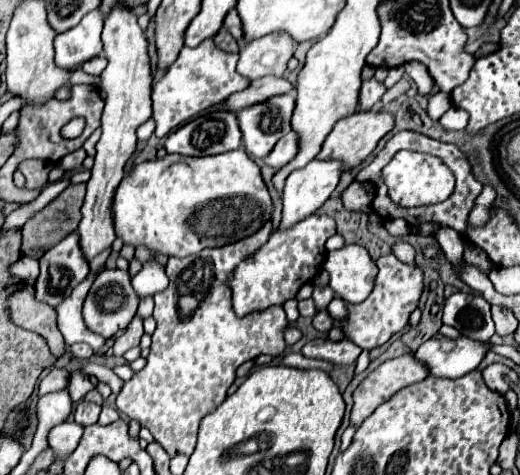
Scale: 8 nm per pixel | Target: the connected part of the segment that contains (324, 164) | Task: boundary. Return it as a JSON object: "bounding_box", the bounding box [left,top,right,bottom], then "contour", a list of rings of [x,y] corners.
{"bounding_box":[276,159,344,231],"contour":[[[312,159],[306,167],[292,171],[286,179],[286,187],[284,187],[284,193],[282,193],[282,203],[284,203],[282,221],[280,221],[276,231],[290,229],[298,221],[306,219],[312,213],[316,213],[324,205],[324,201],[330,197],[330,193],[336,189],[342,171],[344,171],[342,165],[336,163],[336,161],[316,161],[316,159]]]}

